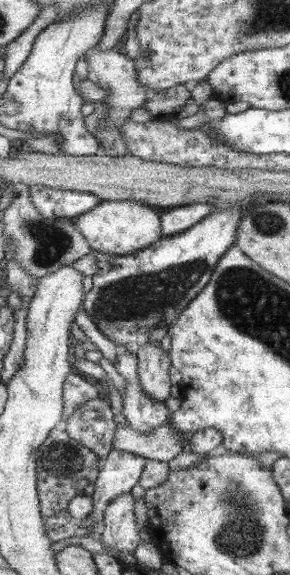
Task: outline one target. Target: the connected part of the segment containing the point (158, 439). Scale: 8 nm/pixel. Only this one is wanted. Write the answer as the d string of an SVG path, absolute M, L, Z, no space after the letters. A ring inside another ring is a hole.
M130 423L119 424L116 427L116 438L113 449L123 453L137 454L147 460L169 462L179 453L189 449L190 439L178 434L176 427L164 423L150 433L137 431Z

